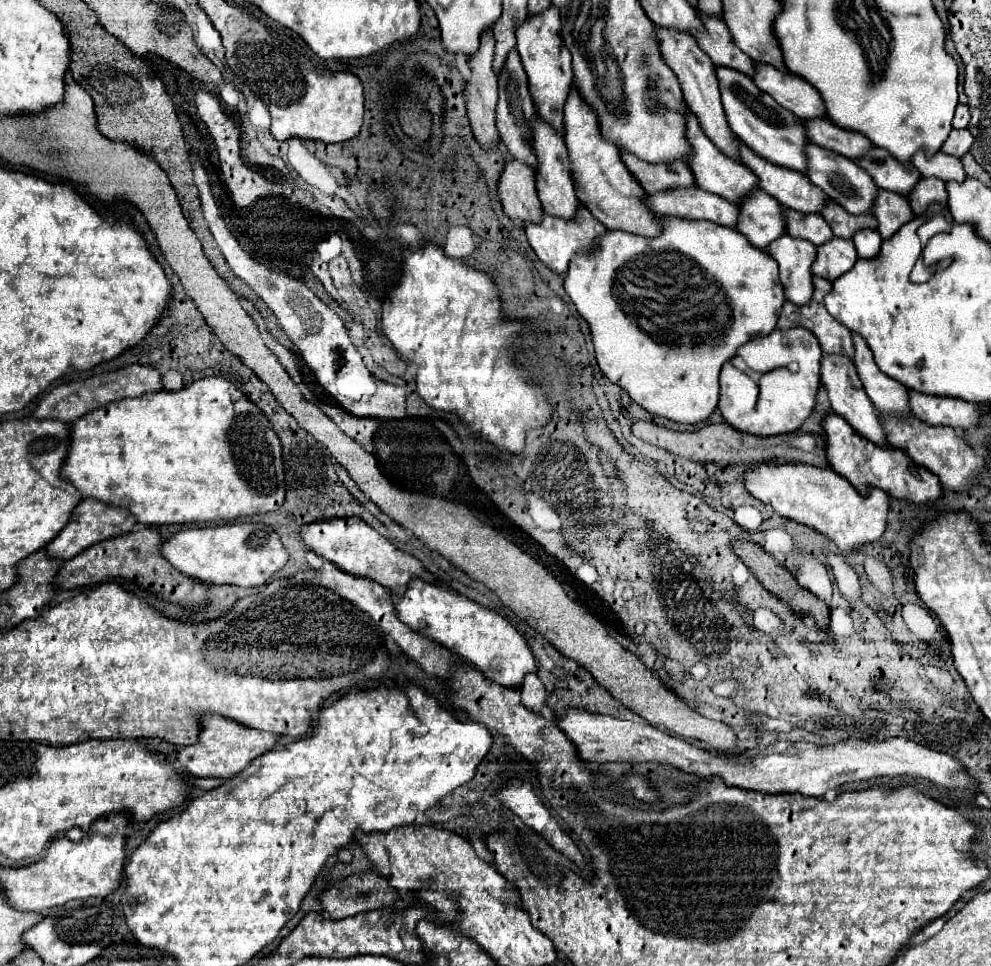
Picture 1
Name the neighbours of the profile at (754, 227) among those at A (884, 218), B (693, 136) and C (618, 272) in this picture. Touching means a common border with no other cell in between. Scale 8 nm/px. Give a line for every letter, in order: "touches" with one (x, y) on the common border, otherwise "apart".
A: apart
B: touches (747, 194)
C: touches (748, 240)

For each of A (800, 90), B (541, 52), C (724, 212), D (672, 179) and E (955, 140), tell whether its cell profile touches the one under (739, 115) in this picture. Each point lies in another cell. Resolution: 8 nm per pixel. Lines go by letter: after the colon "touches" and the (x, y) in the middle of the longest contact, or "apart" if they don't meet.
A: touches (774, 99)
B: apart
C: apart
D: apart
E: apart

